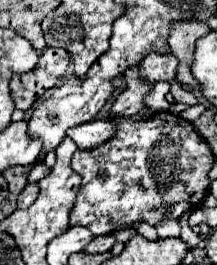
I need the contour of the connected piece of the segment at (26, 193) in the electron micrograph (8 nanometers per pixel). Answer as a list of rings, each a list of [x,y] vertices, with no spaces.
[[[36,184],[26,186],[26,188],[20,192],[20,196],[18,196],[16,208],[28,208],[28,206],[32,206],[34,200],[36,200],[36,194],[38,194],[38,186],[36,186]]]

